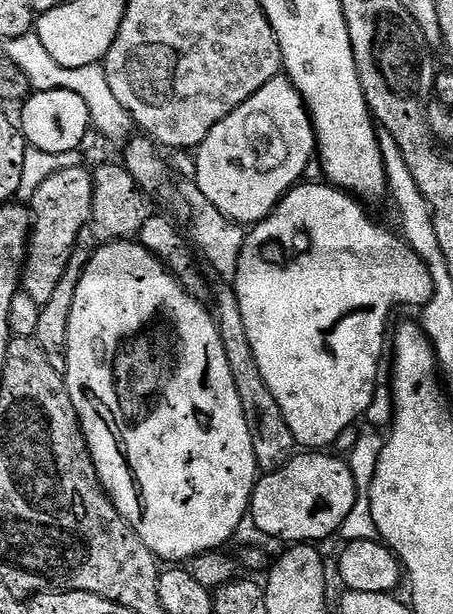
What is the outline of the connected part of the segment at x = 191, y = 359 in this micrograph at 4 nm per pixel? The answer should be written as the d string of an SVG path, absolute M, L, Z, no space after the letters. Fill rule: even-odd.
M131 239L129 241L102 243L95 248L92 259L80 279L80 287L76 287L76 299L72 299L72 319L68 319L68 347L66 348L66 371L64 374L66 390L72 399L72 407L76 407L76 415L86 436L86 442L90 448L90 454L94 460L98 477L106 489L106 494L109 495L110 500L114 502L114 506L120 511L120 515L136 531L136 535L140 535L140 539L144 539L144 547L148 547L148 551L152 551L154 556L162 563L185 563L201 553L212 553L226 547L226 544L237 535L238 528L242 525L242 520L244 522L247 520L250 512L250 500L254 494L254 484L257 483L260 476L260 470L256 463L256 451L252 451L252 435L248 431L248 419L244 419L244 407L240 403L240 395L236 391L236 383L232 379L232 367L228 367L228 355L224 355L224 343L220 339L218 322L215 314L211 310L209 313L204 306L206 305L201 300L193 297L181 285L180 281L168 270L162 261L155 258L137 240Z

